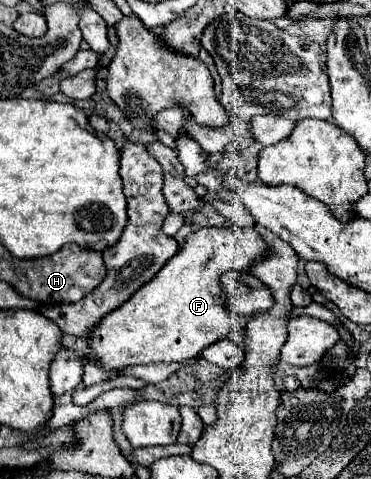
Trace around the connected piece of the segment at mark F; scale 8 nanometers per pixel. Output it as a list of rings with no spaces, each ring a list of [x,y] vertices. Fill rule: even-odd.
[[[200,229],[188,237],[188,241],[180,247],[176,257],[164,265],[160,273],[146,285],[142,285],[126,303],[122,303],[116,311],[110,311],[102,317],[88,337],[90,351],[94,361],[106,371],[122,371],[128,365],[144,365],[144,363],[172,363],[186,361],[198,357],[202,349],[216,343],[218,339],[232,333],[236,327],[234,317],[224,309],[224,293],[220,293],[220,273],[228,269],[236,269],[240,273],[248,273],[250,265],[260,257],[268,255],[268,245],[262,237],[252,229]]]

